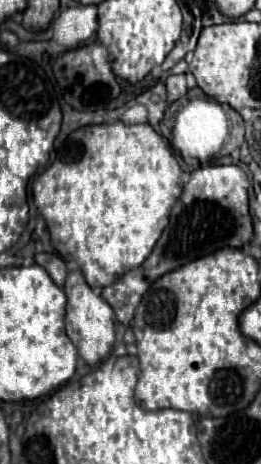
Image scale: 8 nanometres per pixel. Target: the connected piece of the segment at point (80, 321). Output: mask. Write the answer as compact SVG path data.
M70 272L64 284L64 292L68 298L68 306L66 306L66 334L68 338L74 342L80 358L88 364L94 366L98 362L102 362L110 350L112 344L116 340L116 332L114 332L114 310L110 308L110 304L100 298L84 280L84 276L80 272Z

